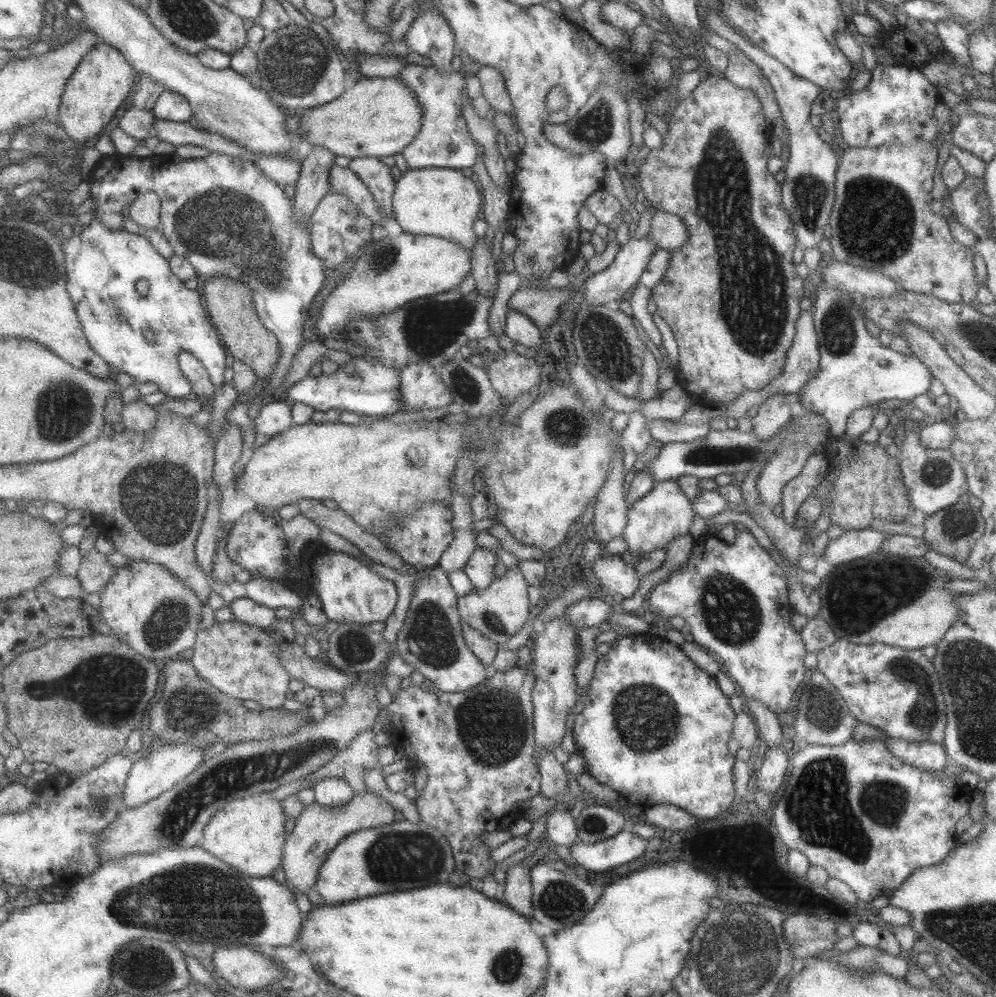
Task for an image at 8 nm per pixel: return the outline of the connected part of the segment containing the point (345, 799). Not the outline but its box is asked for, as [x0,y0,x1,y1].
[314,778,356,808]

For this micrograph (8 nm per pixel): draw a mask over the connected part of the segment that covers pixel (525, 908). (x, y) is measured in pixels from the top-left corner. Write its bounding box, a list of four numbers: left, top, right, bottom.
[504,864,534,918]

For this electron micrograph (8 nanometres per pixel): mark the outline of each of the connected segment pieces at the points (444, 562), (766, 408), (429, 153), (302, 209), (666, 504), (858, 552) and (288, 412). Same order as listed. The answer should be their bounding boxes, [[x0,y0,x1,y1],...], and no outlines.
[[439,480,479,572],[751,392,794,442],[397,64,479,169],[294,147,337,222],[621,479,693,556],[821,527,889,566],[255,397,294,439]]

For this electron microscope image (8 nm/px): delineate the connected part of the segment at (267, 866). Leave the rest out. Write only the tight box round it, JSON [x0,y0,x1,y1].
[201,791,288,877]

